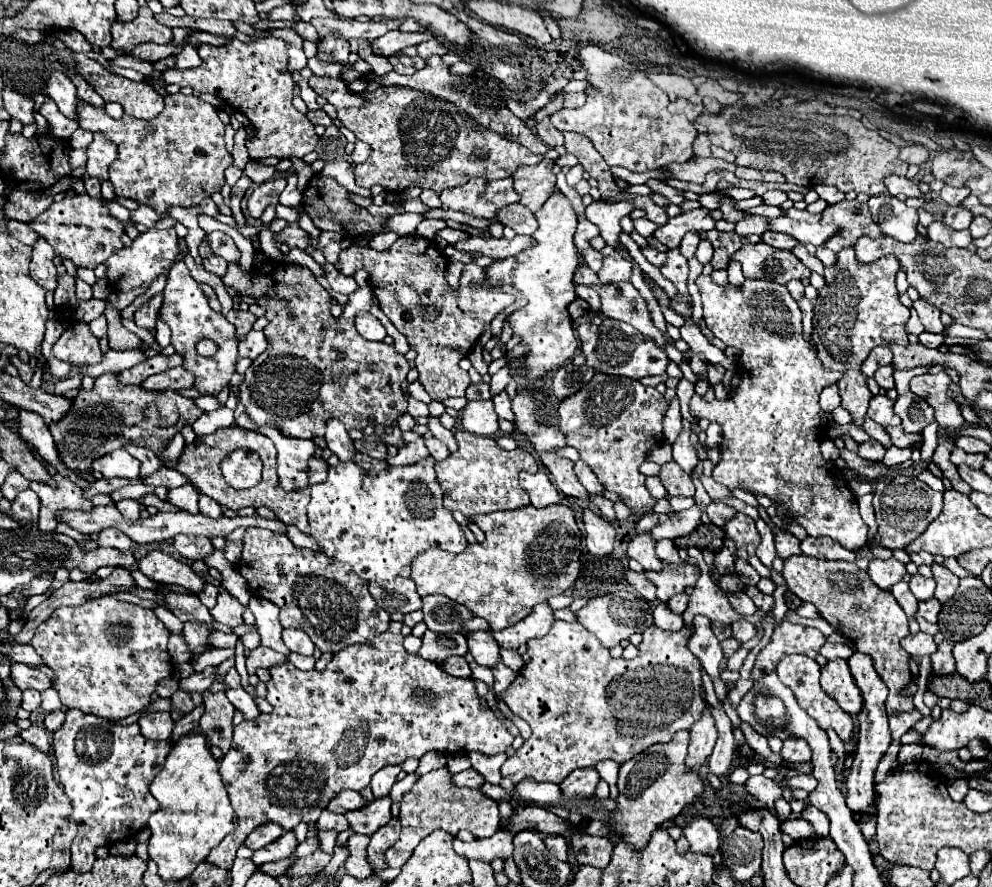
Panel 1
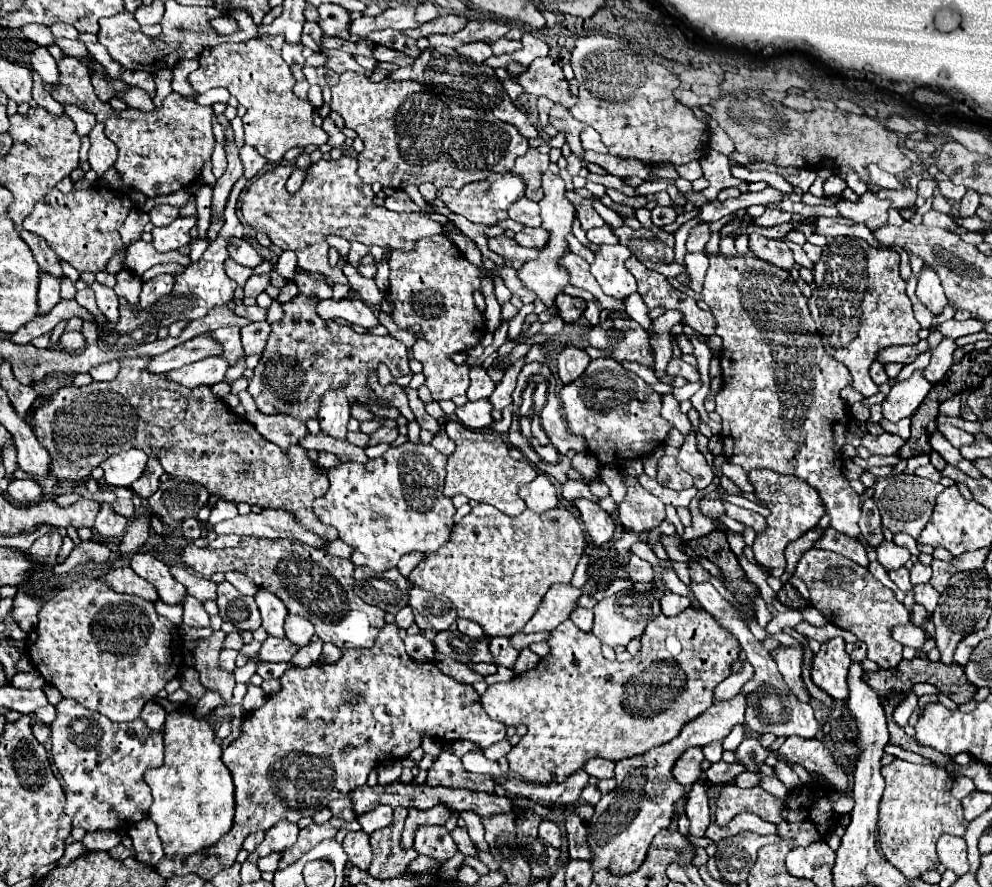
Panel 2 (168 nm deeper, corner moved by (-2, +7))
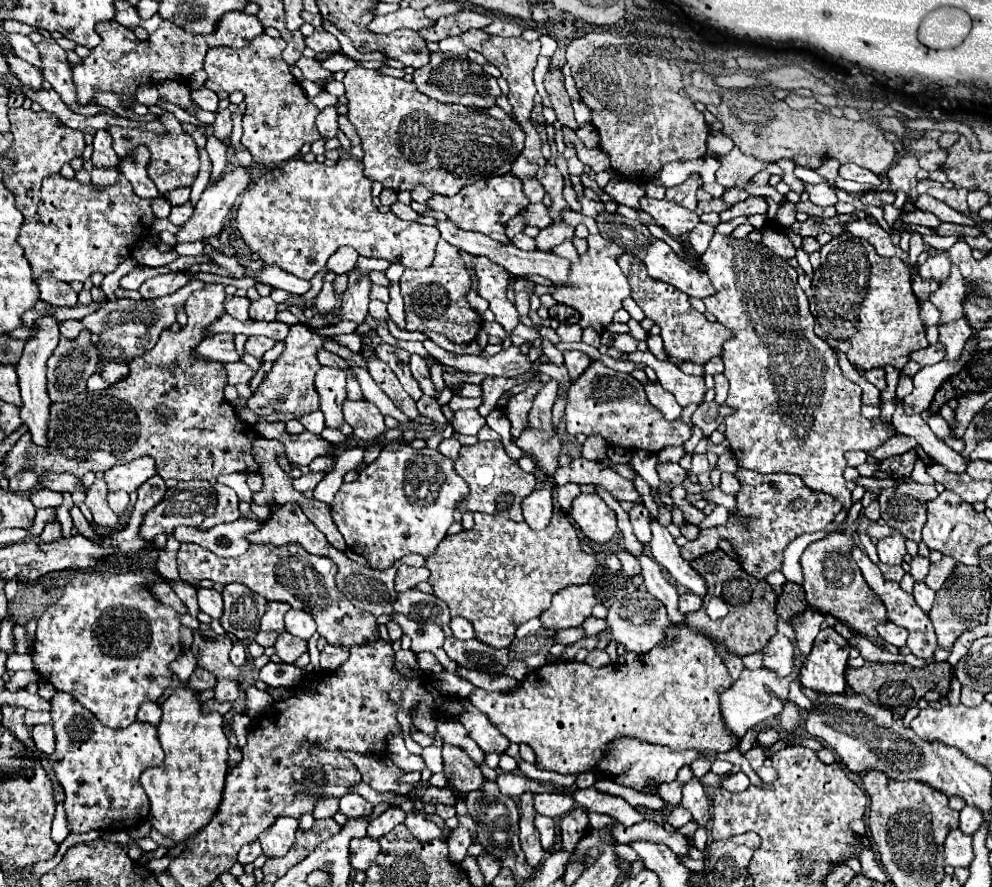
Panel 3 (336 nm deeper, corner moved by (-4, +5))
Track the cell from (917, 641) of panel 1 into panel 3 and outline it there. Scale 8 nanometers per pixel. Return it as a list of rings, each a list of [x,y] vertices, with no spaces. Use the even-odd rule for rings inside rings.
[[[886,623],[886,625],[880,625],[876,627],[880,637],[884,641],[888,641],[890,645],[896,645],[896,647],[904,647],[906,645],[906,639],[908,639],[908,631],[904,631],[902,627],[896,627],[894,623]]]

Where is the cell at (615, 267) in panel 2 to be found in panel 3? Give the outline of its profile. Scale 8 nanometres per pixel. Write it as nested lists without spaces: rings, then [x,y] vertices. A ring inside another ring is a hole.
[[[602,235],[588,237],[588,251],[580,257],[580,263],[572,265],[572,275],[564,287],[556,287],[552,293],[558,303],[574,307],[580,313],[580,327],[592,325],[598,331],[604,331],[608,323],[612,323],[612,315],[622,307],[622,301],[630,297],[632,289],[626,275],[620,271],[616,259],[624,253],[614,241],[604,239]]]

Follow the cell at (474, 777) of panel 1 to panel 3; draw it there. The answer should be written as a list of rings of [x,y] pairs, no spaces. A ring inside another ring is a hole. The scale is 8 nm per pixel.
[[[538,793],[534,795],[534,807],[540,815],[560,817],[574,807],[574,799],[564,793]]]

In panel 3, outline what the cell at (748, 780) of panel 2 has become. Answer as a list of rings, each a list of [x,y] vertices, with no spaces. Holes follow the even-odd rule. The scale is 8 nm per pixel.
[[[738,771],[736,775],[724,779],[724,781],[722,781],[722,787],[728,789],[728,791],[734,791],[734,793],[738,793],[738,791],[746,791],[746,789],[750,787],[750,779],[746,777],[746,773]]]

